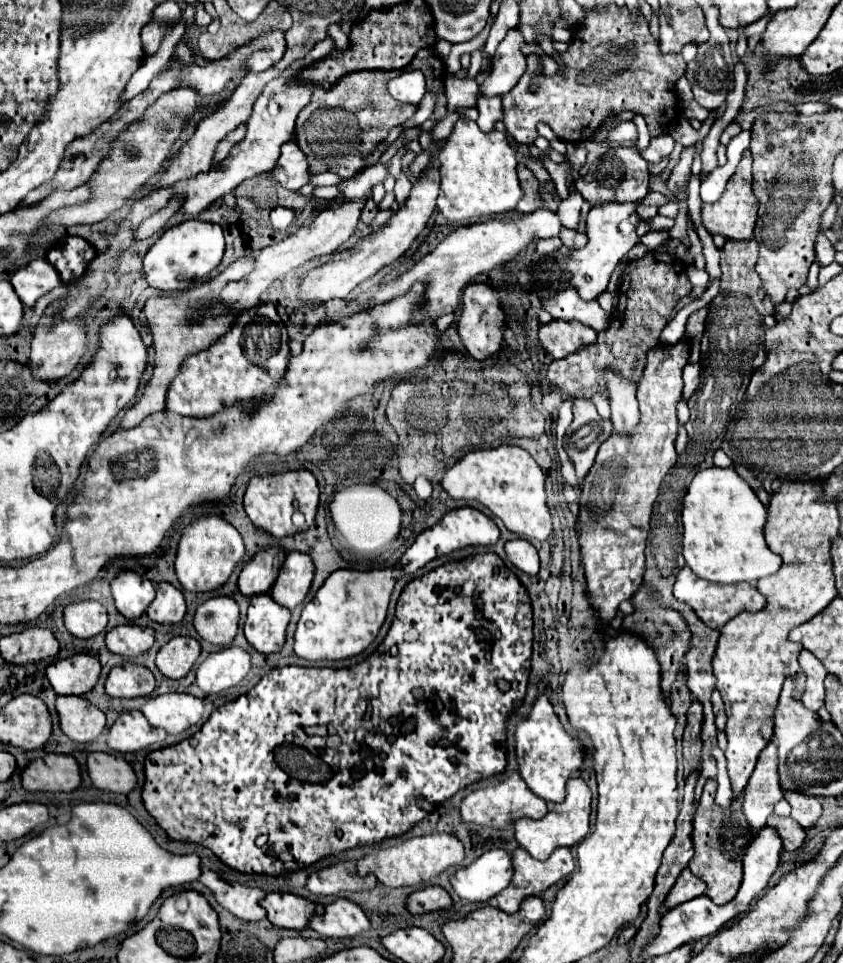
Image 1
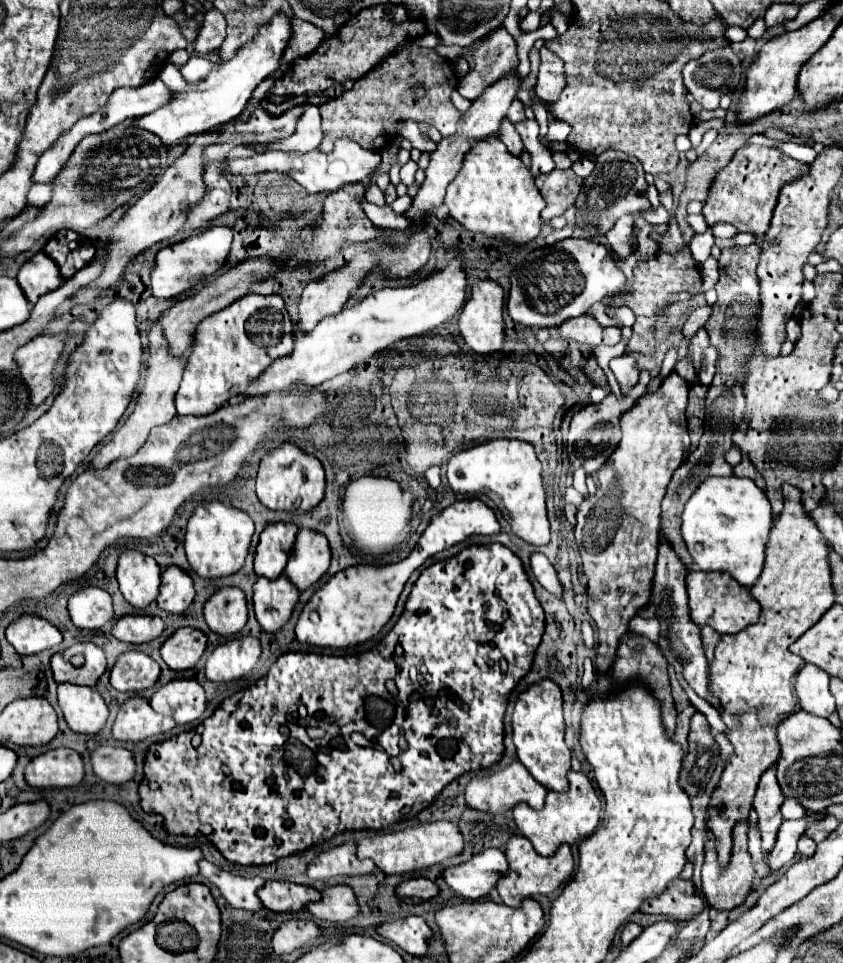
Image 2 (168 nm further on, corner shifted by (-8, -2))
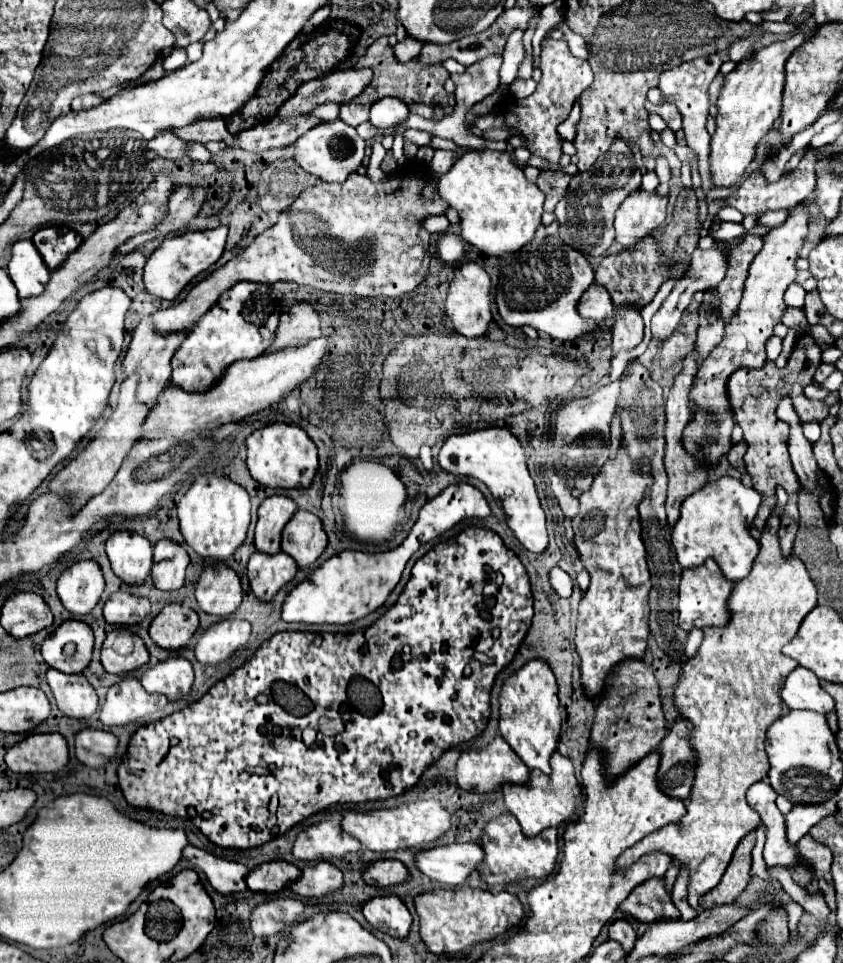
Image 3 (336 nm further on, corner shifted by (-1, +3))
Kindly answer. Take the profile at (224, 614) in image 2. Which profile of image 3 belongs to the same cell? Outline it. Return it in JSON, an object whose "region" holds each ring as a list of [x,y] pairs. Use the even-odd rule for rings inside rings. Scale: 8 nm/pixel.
{"region":[[[226,564],[206,566],[196,584],[198,606],[214,616],[232,614],[242,602],[242,586],[238,574]]]}

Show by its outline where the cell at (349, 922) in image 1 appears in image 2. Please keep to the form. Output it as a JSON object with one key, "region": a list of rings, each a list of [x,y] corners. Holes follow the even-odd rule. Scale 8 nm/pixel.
{"region":[[[337,885],[323,893],[323,899],[307,905],[307,911],[317,919],[327,921],[349,921],[359,915],[359,903],[351,887]]]}

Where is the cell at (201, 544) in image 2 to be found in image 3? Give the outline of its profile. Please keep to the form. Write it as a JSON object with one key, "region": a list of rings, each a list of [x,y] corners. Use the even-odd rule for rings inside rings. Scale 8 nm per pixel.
{"region":[[[214,474],[198,476],[178,502],[178,520],[190,548],[194,548],[204,558],[226,560],[240,548],[246,538],[250,524],[250,496],[230,478],[218,478]]]}

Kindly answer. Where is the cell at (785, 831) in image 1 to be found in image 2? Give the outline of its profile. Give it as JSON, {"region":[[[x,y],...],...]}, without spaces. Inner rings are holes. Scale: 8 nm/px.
{"region":[[[801,835],[801,839],[799,839],[799,845],[797,845],[797,849],[799,849],[799,853],[803,855],[803,857],[811,857],[813,853],[815,853],[815,841],[811,839],[811,837],[807,837],[807,835]]]}

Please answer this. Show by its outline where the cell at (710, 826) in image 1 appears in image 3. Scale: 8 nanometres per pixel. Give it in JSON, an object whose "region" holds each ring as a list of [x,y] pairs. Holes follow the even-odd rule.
{"region":[[[754,832],[744,836],[744,840],[740,840],[740,848],[736,848],[736,856],[732,856],[732,864],[728,864],[724,880],[720,880],[720,888],[716,888],[716,892],[706,892],[702,896],[700,900],[702,908],[712,908],[716,904],[730,904],[740,896],[740,892],[746,890],[750,882],[754,844],[756,844]]]}

